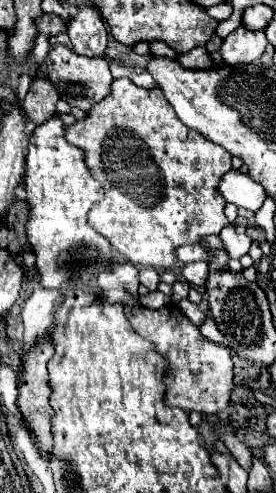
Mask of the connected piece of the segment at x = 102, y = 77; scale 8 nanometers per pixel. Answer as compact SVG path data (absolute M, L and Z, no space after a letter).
M60 44L50 48L50 52L48 52L44 76L56 86L56 90L64 102L68 102L70 106L78 106L84 112L88 112L104 96L108 96L110 84L112 84L112 74L110 74L108 62L102 56L100 58L76 56L68 46L60 46Z

